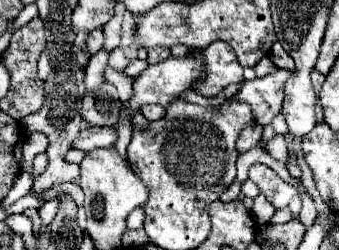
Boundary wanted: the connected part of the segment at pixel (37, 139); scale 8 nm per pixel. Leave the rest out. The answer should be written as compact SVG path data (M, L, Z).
M33 132L33 134L27 134L25 138L25 144L23 144L23 162L21 162L21 170L25 172L31 172L31 164L33 164L33 158L41 152L45 152L49 146L49 140L45 134L41 132Z

